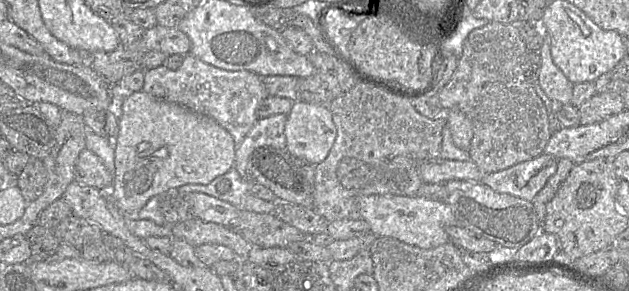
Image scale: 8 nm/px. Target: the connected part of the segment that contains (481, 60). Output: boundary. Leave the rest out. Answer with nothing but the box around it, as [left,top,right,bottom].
[438,22,552,174]

